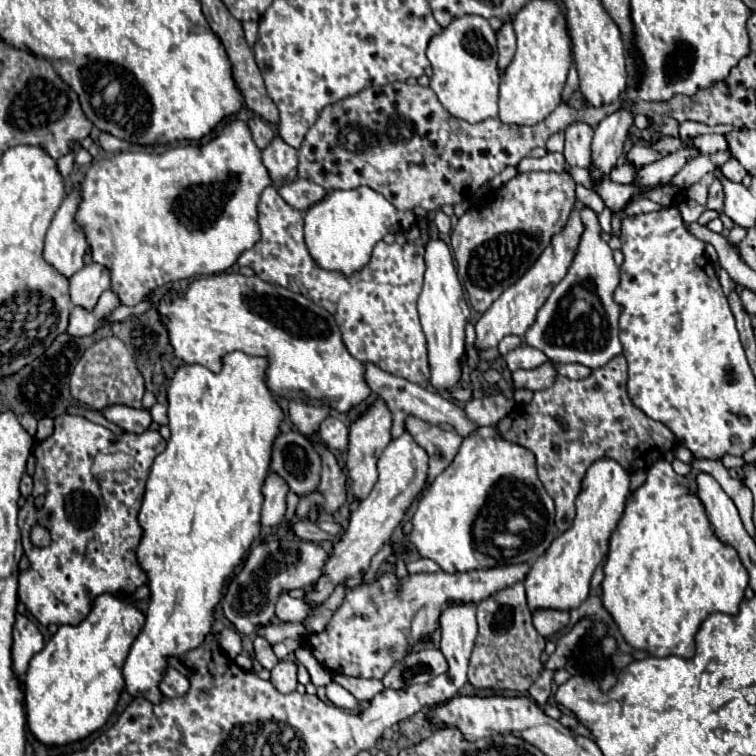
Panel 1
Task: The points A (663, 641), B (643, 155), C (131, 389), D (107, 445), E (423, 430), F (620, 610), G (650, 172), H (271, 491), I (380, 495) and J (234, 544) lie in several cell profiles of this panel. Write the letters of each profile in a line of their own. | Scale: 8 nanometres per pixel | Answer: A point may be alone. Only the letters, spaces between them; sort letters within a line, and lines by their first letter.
A F
B
C
D
E
G
H
I
J

